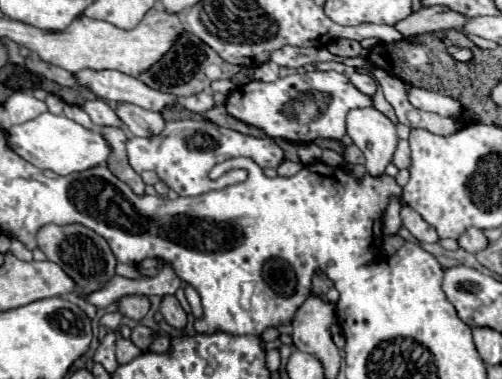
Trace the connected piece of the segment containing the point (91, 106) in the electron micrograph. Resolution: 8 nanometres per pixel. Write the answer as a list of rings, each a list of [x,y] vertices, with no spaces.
[[[91,99],[91,101],[85,101],[81,105],[81,109],[91,117],[91,121],[97,125],[97,127],[105,127],[105,125],[113,125],[113,127],[123,127],[123,123],[117,119],[115,111],[101,99]]]

